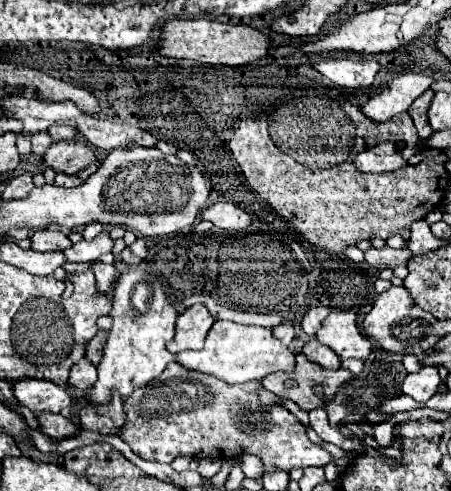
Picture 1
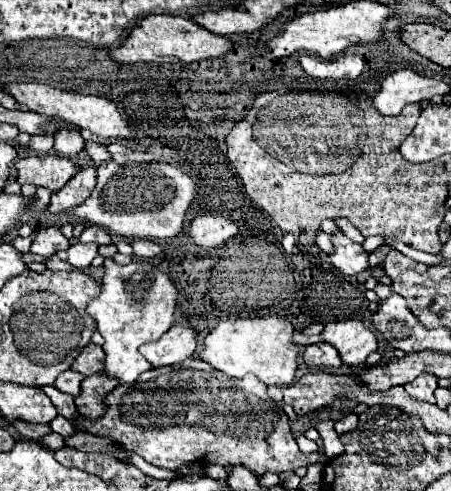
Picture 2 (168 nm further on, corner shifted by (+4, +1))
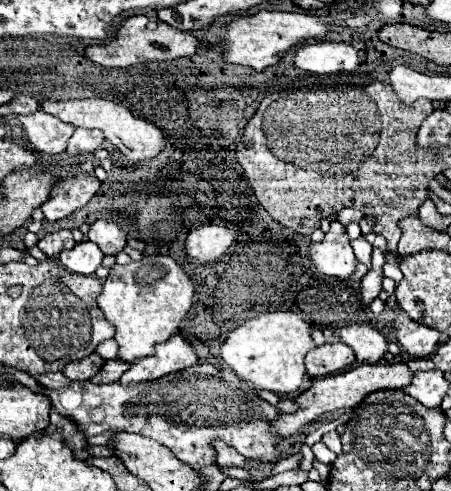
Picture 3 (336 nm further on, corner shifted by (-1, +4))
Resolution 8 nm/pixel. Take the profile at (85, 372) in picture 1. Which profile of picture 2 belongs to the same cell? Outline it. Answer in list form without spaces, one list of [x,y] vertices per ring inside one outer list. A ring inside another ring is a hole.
[[[63,371],[63,375],[59,375],[55,379],[55,389],[59,389],[61,393],[67,393],[71,397],[79,395],[79,383],[83,381],[83,375],[77,375],[75,371]]]

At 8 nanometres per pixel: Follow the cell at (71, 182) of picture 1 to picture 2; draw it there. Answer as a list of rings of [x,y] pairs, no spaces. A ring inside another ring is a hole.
[[[93,167],[77,171],[59,193],[51,195],[47,211],[55,215],[55,213],[63,213],[63,211],[69,211],[71,207],[81,205],[95,189],[95,179],[97,179],[97,171]]]

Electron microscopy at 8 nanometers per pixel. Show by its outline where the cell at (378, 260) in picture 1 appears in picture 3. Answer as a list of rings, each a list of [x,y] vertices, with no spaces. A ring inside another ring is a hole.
[[[332,222],[326,238],[320,244],[310,246],[310,260],[320,274],[338,276],[348,280],[356,266],[358,258],[350,246],[350,236],[340,222]]]

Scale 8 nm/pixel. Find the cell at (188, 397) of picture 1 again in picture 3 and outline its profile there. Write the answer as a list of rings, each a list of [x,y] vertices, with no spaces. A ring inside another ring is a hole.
[[[206,362],[144,384],[114,382],[96,386],[86,380],[72,382],[66,390],[46,390],[44,394],[50,398],[58,414],[72,418],[86,436],[96,436],[108,430],[144,434],[168,446],[178,460],[196,470],[214,464],[212,442],[216,438],[250,460],[276,462],[282,458],[282,452],[278,450],[280,438],[272,432],[272,420],[280,416],[280,410],[258,398],[254,392],[234,390],[228,380],[218,378],[218,368]],[[70,398],[76,402],[74,406],[70,406]]]

